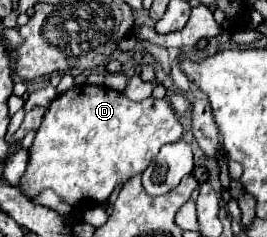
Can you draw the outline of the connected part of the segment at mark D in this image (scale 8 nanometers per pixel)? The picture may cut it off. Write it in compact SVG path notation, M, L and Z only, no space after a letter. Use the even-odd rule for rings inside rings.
M75 85L73 89L57 95L49 105L43 123L29 149L27 171L21 177L21 191L27 197L35 197L39 189L53 189L69 205L77 205L81 199L93 199L95 203L105 203L119 183L129 181L133 175L141 175L147 165L157 157L165 143L175 143L183 135L183 127L175 117L175 111L167 99L143 99L131 101L123 93L107 87Z

